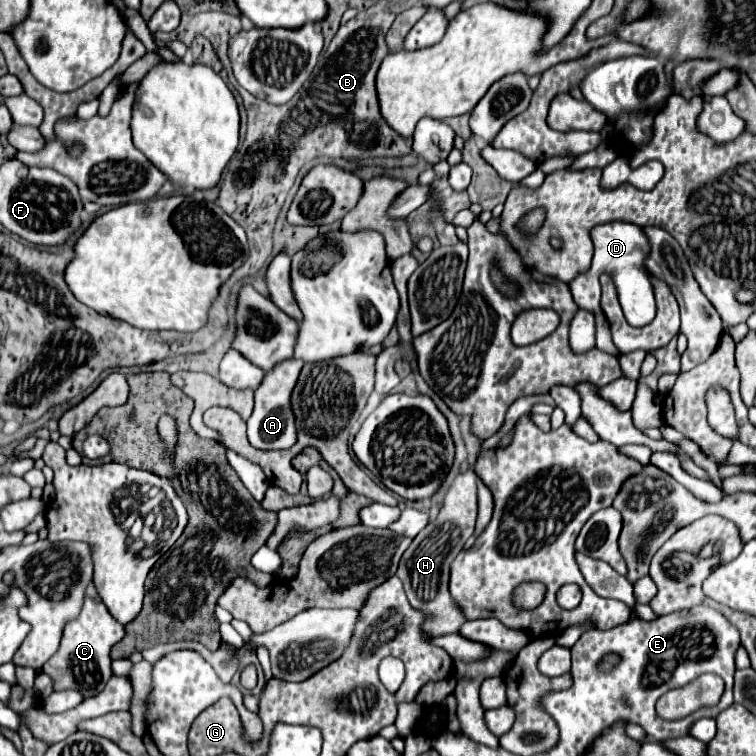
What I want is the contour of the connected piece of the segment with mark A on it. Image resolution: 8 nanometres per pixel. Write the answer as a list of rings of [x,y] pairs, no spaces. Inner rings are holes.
[[[290,357],[288,361],[280,361],[272,373],[264,375],[264,381],[254,391],[254,413],[248,419],[248,439],[256,449],[288,449],[296,443],[296,427],[294,415],[290,409],[290,395],[296,385],[304,361]]]

